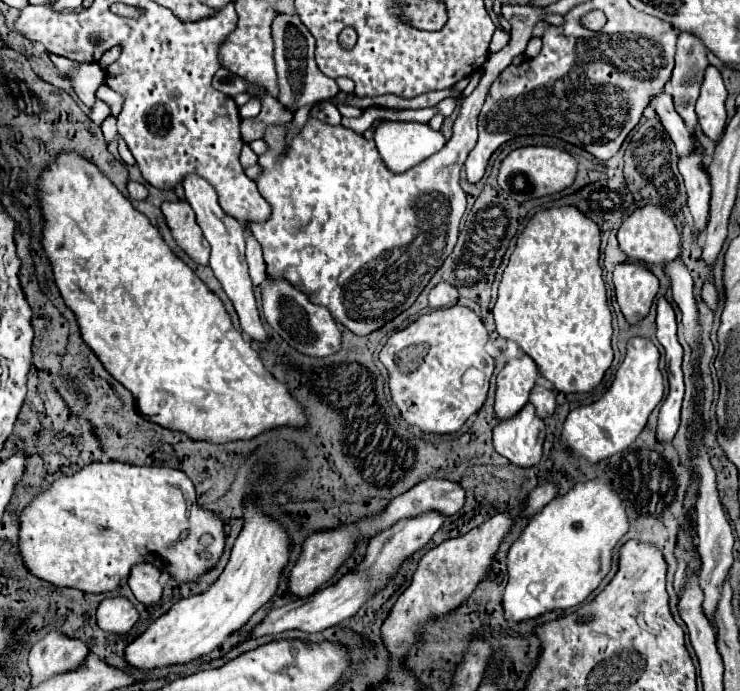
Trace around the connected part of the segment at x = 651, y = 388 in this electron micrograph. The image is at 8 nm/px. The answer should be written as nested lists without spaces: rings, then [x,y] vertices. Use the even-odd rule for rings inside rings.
[[[632,336],[628,340],[626,360],[620,364],[614,384],[594,404],[572,410],[562,428],[562,440],[576,456],[584,456],[588,462],[600,462],[612,454],[628,448],[632,440],[642,432],[650,412],[660,404],[664,396],[664,378],[660,372],[660,352],[652,340]]]

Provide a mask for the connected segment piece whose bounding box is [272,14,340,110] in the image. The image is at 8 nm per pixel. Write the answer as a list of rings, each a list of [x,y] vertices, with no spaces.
[[[278,14],[272,24],[272,36],[274,36],[274,60],[278,70],[278,82],[280,82],[280,104],[292,110],[298,110],[300,106],[314,104],[322,98],[334,98],[340,88],[336,86],[336,80],[324,76],[316,68],[314,60],[314,36],[308,32],[308,28],[298,20],[298,16],[286,16]]]

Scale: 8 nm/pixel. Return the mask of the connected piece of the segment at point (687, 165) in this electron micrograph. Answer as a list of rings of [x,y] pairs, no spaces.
[[[698,144],[696,154],[686,156],[678,162],[680,174],[686,184],[688,194],[688,210],[694,220],[694,234],[700,236],[704,232],[704,226],[708,224],[708,212],[710,212],[710,178],[704,172],[702,162],[702,148]]]

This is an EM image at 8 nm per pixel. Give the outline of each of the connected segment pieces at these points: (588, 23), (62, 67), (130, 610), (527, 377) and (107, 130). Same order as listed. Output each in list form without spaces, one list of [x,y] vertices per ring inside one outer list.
[[[592,10],[588,12],[588,16],[582,18],[582,26],[586,26],[588,30],[598,30],[604,24],[606,24],[606,16],[600,10]]]
[[[50,54],[50,60],[60,72],[70,72],[70,80],[74,84],[78,98],[84,102],[84,106],[88,106],[88,110],[92,110],[96,102],[94,94],[104,80],[104,72],[98,68],[98,64],[80,64],[54,54]]]
[[[112,596],[102,600],[96,612],[98,626],[106,632],[118,632],[118,634],[126,634],[138,622],[138,618],[140,612],[126,596]]]
[[[530,356],[510,360],[506,368],[496,376],[496,402],[494,414],[498,420],[510,420],[528,402],[530,390],[534,388],[538,368]]]
[[[108,116],[101,126],[103,135],[107,145],[118,135],[117,133],[117,119],[112,116]]]

